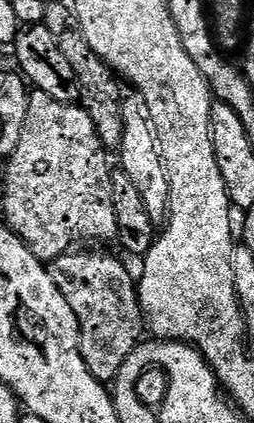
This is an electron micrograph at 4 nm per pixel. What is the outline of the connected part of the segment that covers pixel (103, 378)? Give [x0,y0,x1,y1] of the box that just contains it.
[51,251,146,383]

